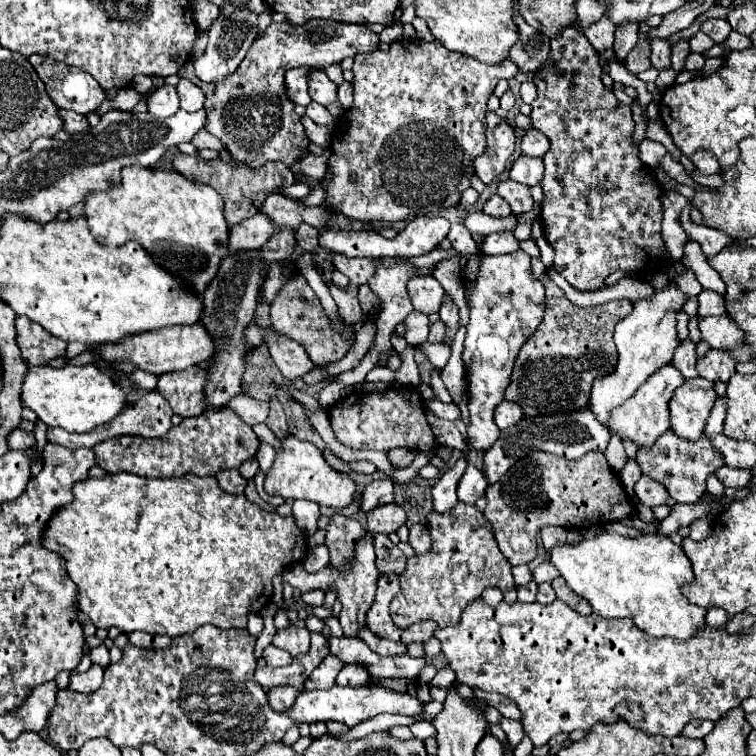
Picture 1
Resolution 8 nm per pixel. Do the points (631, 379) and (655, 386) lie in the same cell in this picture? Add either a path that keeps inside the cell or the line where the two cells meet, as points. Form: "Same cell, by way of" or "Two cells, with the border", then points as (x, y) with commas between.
Two cells, with the border (610, 413), (610, 411), (614, 410), (614, 407), (622, 406), (622, 403), (630, 399), (662, 367), (672, 364)

